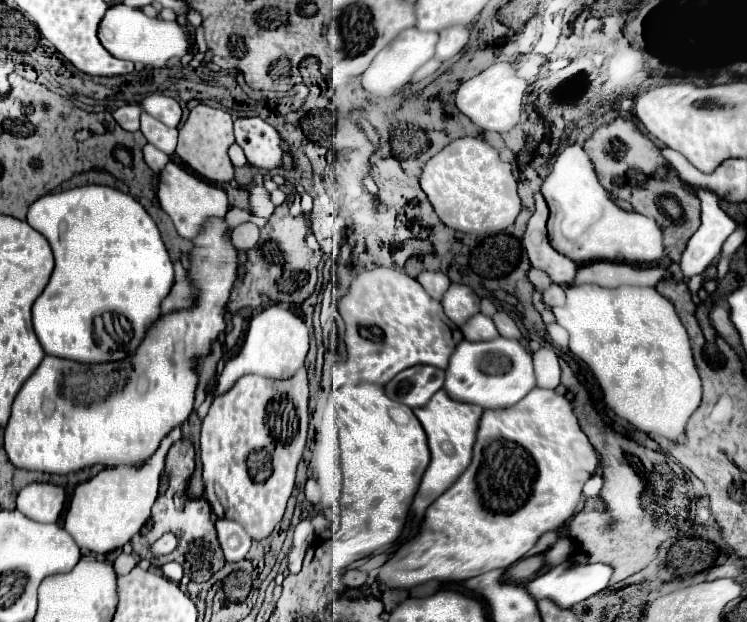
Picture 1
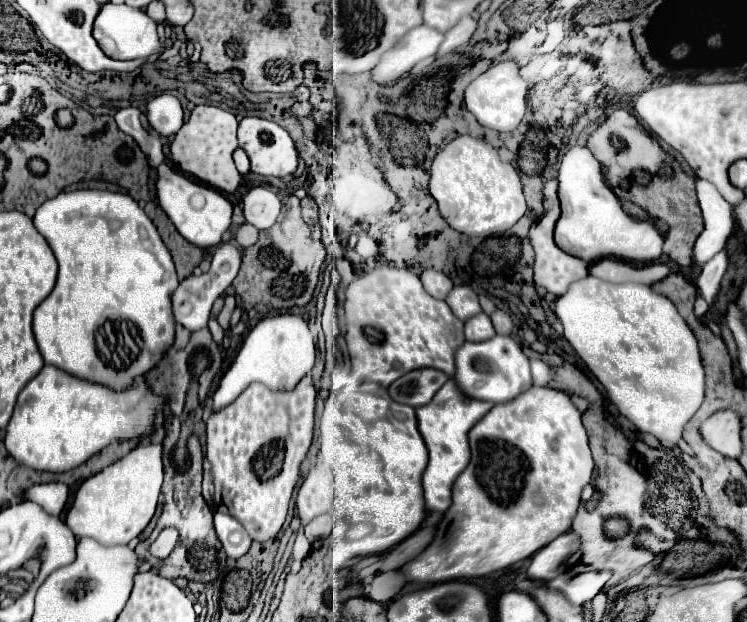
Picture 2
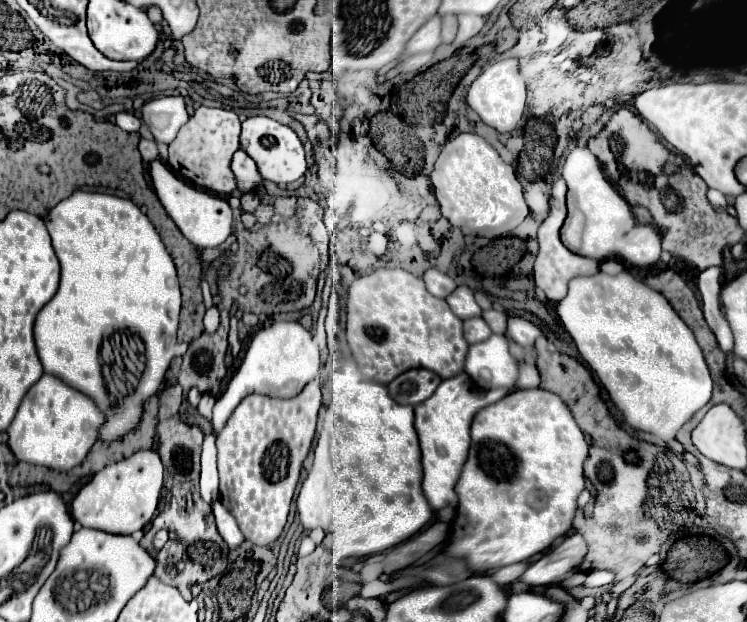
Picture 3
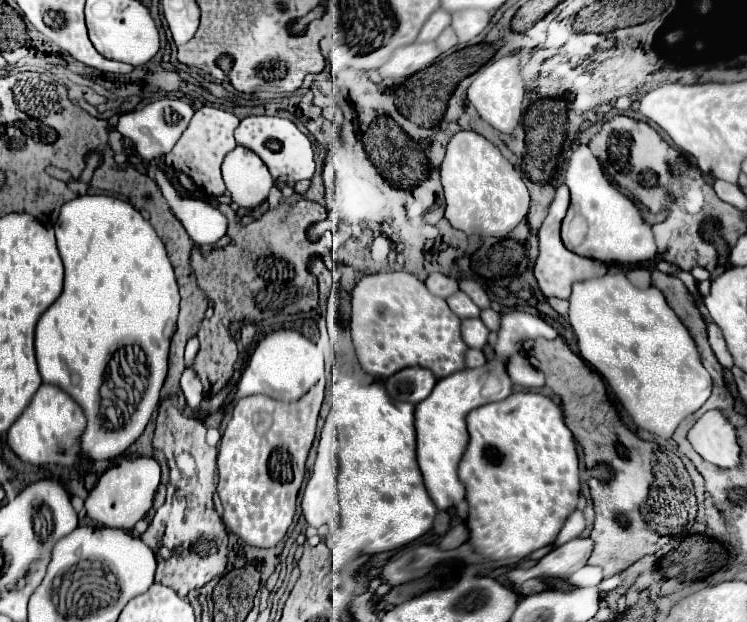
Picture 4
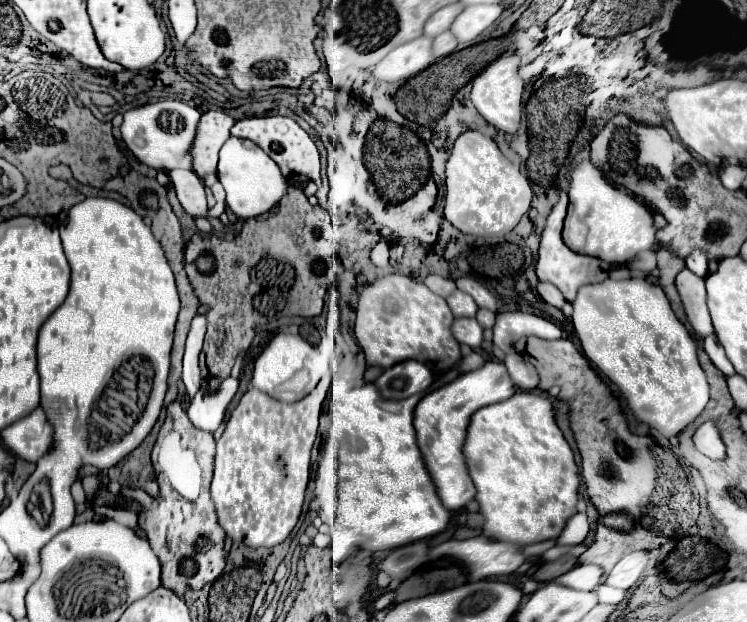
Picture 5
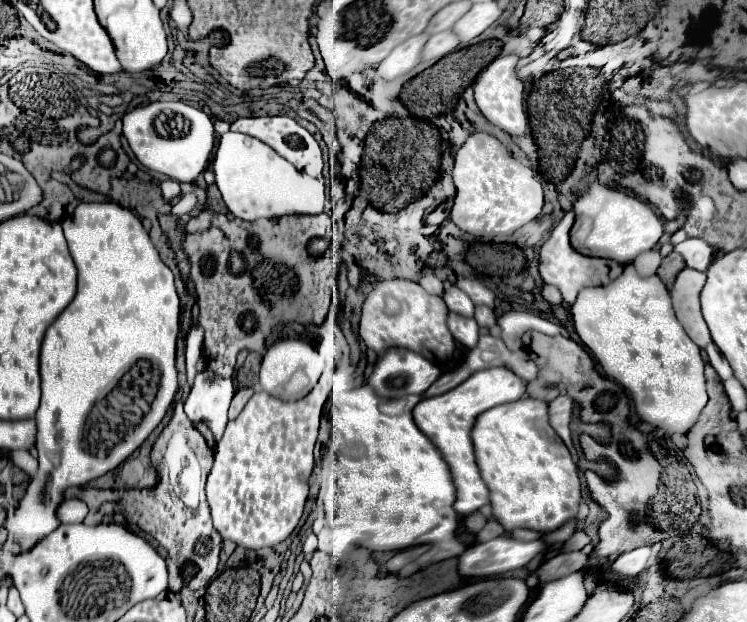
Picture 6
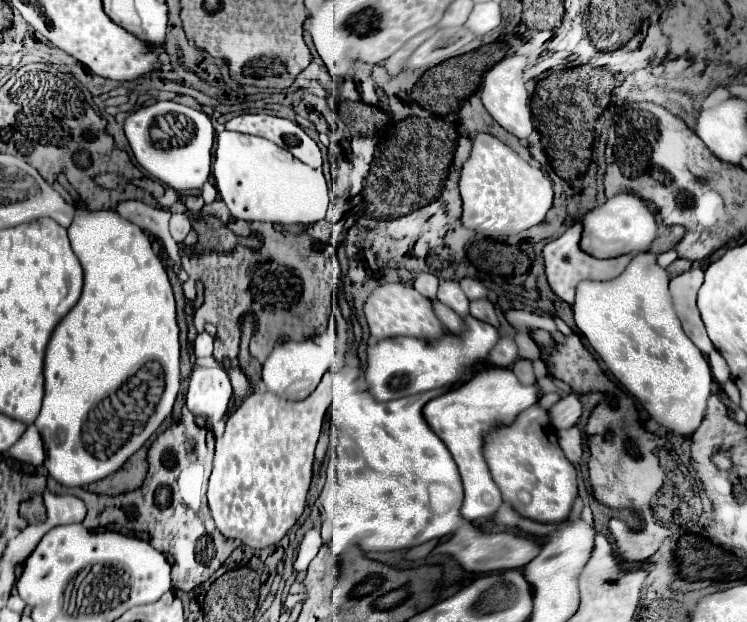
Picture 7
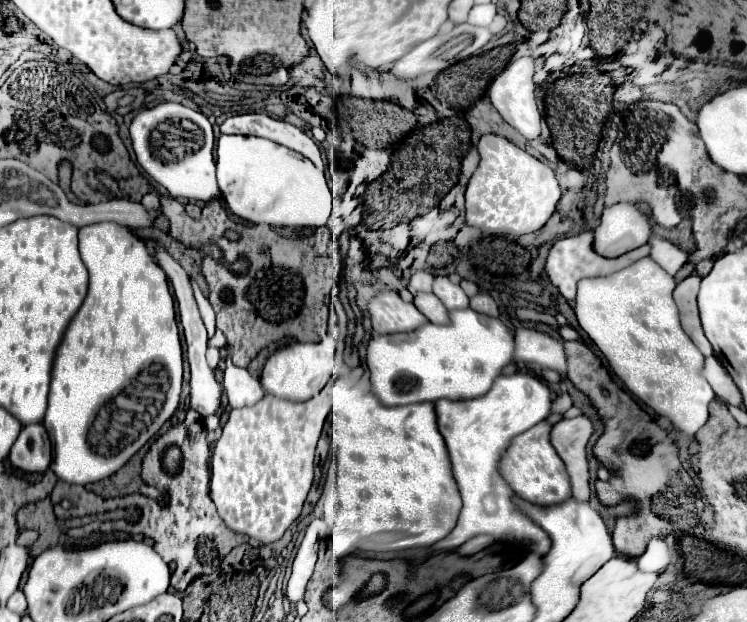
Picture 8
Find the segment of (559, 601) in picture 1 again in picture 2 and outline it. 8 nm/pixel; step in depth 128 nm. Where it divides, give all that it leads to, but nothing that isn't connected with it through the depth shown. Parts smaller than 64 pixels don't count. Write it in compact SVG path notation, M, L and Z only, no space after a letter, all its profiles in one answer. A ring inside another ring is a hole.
M590 570L572 578L566 576L556 576L554 580L546 582L546 588L556 588L558 592L564 592L564 596L568 598L570 604L582 606L584 602L590 602L598 592L602 592L602 588L606 586L606 582L610 580L610 572L608 570Z

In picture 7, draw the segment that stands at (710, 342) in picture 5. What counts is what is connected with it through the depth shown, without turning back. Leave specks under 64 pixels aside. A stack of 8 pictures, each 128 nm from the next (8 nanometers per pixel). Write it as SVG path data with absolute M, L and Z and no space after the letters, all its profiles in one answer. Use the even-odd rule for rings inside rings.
M712 350L708 358L710 358L710 368L712 368L712 374L714 374L716 382L718 382L718 384L726 382L726 380L730 378L730 370L728 370L726 360L720 356L720 352L718 352L718 350Z

